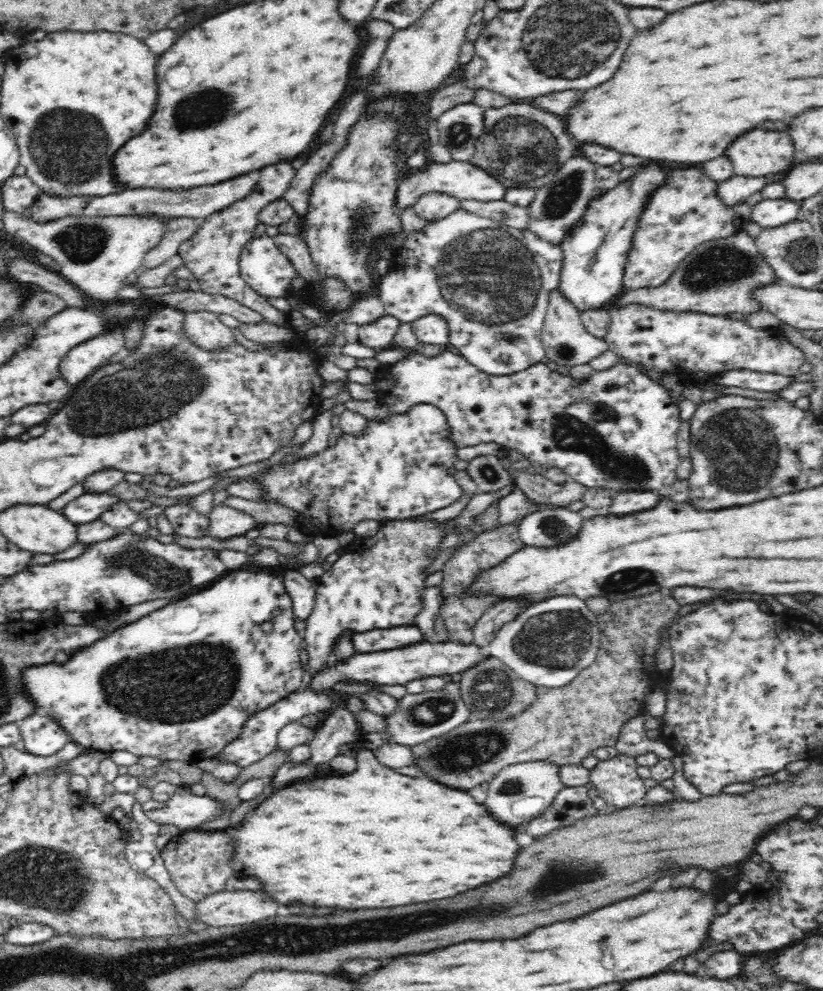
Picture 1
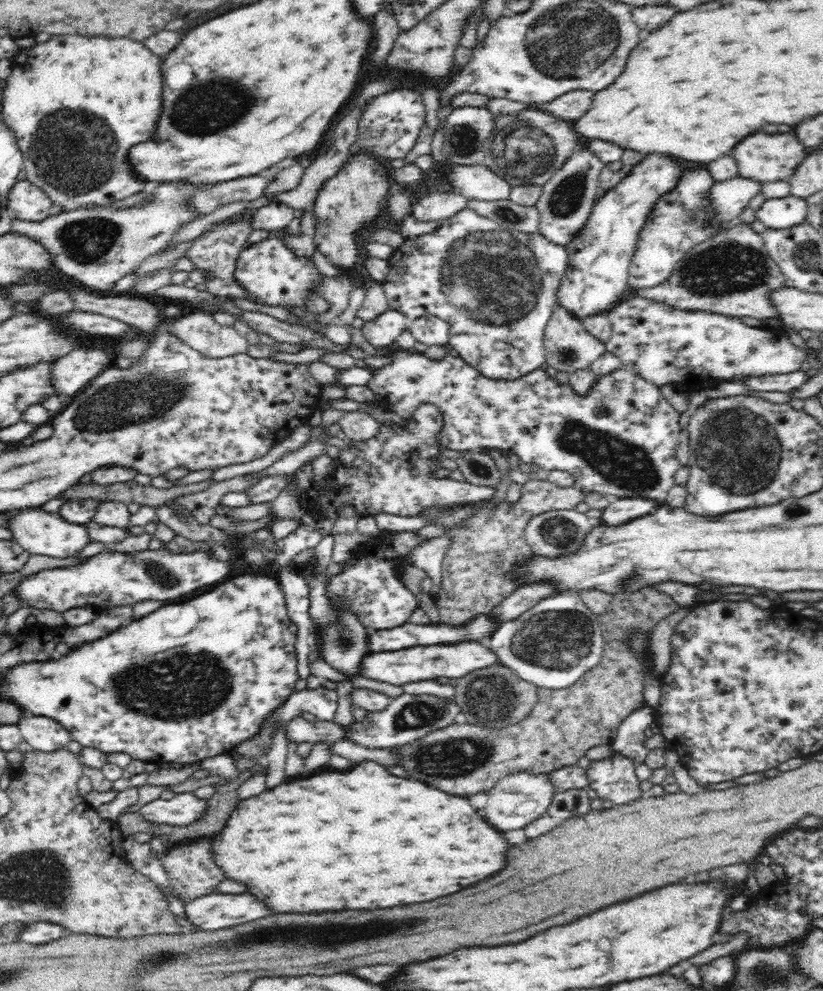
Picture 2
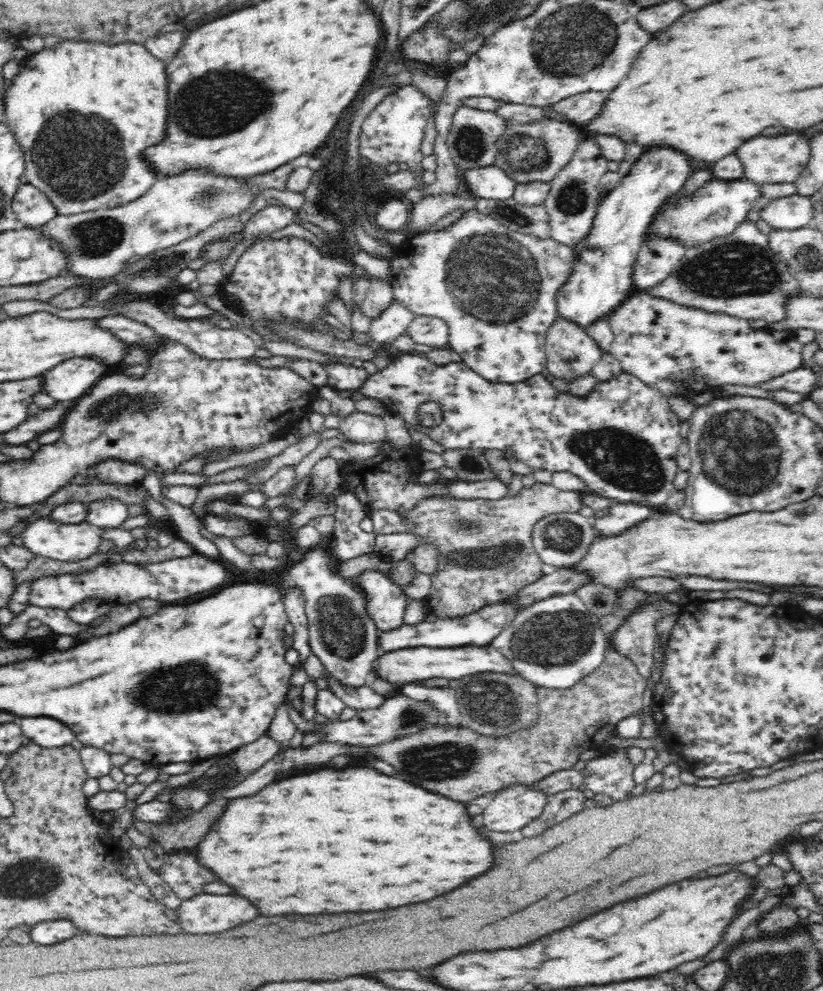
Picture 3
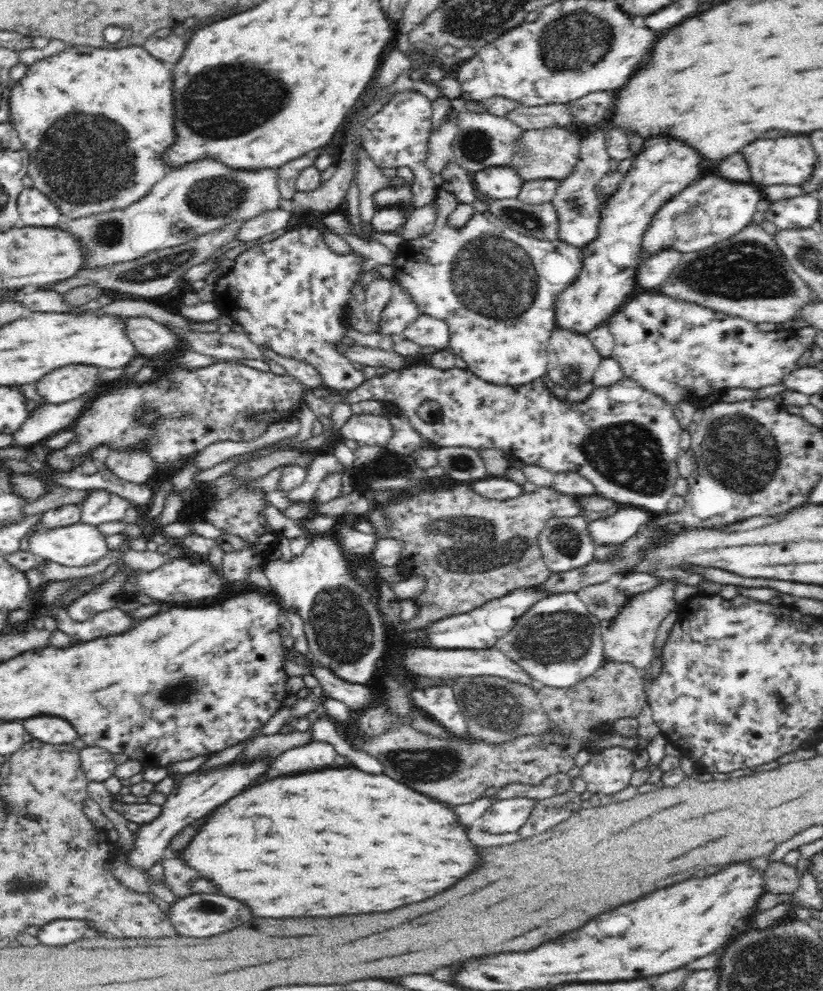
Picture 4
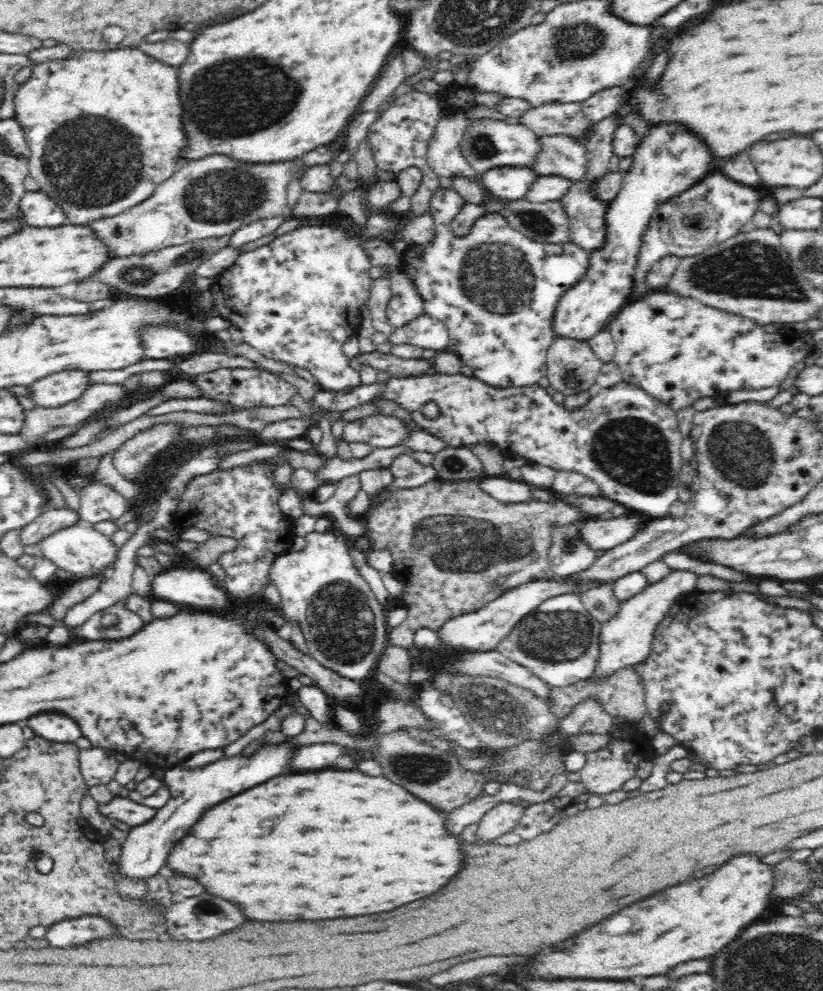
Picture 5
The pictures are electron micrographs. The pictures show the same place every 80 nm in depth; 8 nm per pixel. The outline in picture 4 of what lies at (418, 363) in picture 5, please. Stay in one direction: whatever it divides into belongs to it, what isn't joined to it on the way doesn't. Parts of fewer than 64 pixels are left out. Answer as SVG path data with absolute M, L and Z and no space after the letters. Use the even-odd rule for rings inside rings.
M340 344L339 351L348 357L352 362L359 362L363 366L386 366L391 371L401 371L413 363L412 358L403 357L393 350L384 351L377 348L365 347L362 345L344 347Z

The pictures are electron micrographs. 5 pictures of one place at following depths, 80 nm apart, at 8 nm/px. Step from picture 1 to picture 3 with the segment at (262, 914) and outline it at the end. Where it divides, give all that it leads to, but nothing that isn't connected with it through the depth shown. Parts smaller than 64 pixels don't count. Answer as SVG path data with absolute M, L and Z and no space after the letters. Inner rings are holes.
M198 894L182 900L175 910L176 923L188 934L214 934L254 920L258 910L242 896Z

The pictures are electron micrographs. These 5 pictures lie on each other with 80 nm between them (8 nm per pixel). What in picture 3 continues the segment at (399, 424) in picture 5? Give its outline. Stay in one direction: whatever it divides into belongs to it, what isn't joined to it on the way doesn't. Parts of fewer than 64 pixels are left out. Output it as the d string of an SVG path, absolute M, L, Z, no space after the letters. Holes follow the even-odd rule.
M354 411L339 422L337 428L352 442L362 444L384 443L386 424L381 416Z

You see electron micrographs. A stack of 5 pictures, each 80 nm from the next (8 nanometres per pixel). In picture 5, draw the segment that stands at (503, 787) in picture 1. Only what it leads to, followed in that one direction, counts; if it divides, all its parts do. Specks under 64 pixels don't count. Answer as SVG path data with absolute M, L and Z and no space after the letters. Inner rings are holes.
M503 802L497 804L481 818L476 824L478 832L476 832L476 844L484 844L490 842L492 838L500 838L506 832L510 832L520 822L520 817L525 811L522 806Z

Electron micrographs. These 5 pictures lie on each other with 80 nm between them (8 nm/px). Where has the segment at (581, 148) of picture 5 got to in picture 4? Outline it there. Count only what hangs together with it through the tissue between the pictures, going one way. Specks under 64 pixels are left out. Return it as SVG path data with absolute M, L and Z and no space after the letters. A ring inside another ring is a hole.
M548 128L548 130L528 130L520 142L520 152L510 167L520 175L522 179L556 179L562 180L572 176L578 162L581 151L580 136L572 134L570 130L564 128Z

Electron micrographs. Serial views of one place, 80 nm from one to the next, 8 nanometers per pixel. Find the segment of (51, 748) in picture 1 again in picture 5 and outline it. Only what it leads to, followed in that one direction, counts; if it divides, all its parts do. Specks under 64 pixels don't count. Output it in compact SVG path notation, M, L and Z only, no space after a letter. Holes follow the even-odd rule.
M57 711L32 716L27 724L35 735L58 743L76 742L83 736L80 725L72 717Z

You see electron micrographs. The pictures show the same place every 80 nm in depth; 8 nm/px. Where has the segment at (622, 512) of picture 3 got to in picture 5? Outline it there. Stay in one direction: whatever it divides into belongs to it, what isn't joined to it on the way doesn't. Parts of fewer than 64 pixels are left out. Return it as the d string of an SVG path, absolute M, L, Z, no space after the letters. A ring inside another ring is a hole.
M633 511L619 518L607 517L582 522L578 528L580 539L593 551L610 550L624 544L638 530L640 518Z

